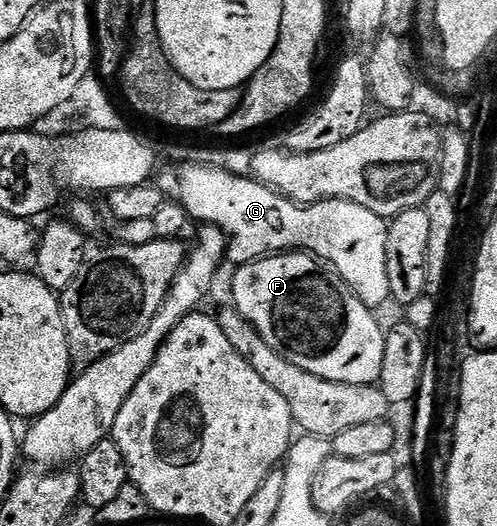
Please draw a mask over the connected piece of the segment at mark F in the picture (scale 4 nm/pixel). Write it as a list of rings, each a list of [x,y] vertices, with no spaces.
[[[281,252],[267,258],[257,258],[255,262],[247,262],[244,266],[236,266],[234,272],[236,275],[232,278],[231,305],[256,329],[258,336],[262,336],[262,340],[266,340],[266,344],[270,344],[270,348],[274,348],[274,352],[278,352],[286,360],[290,360],[290,364],[298,364],[298,368],[302,368],[322,380],[334,380],[355,386],[370,386],[379,383],[382,376],[385,327],[383,325],[380,327],[379,320],[372,315],[375,314],[373,307],[362,304],[362,300],[358,300],[358,296],[336,275],[335,270],[307,252]]]

